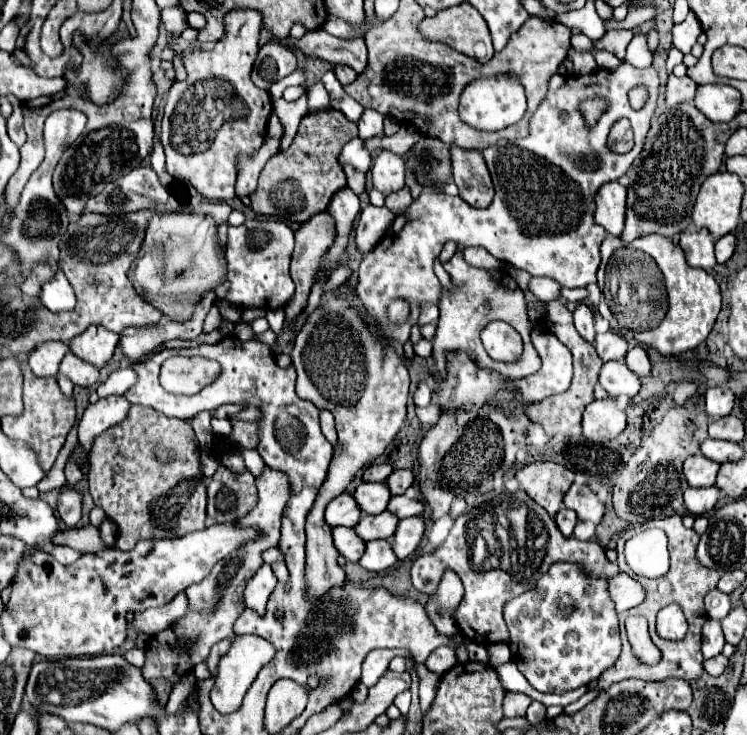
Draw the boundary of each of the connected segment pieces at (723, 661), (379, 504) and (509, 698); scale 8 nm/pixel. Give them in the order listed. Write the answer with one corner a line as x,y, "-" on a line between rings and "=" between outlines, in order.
718,655
718,657
706,661
706,673
710,673
710,675
720,675
720,673
726,669
726,665
728,665
728,659
726,659
724,655
=
360,483
354,491
354,499
362,513
378,515
390,501
390,491
384,483
=
508,691
504,697
504,717
524,717
532,699
522,693

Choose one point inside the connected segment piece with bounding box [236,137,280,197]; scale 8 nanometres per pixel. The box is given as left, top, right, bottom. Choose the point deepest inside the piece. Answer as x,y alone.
249,168

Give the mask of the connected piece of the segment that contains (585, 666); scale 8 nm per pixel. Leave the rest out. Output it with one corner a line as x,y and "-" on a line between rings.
556,563
550,571
536,583
536,589
514,597
504,607
504,619
510,629
510,651
520,673
530,681
530,685
542,693
566,693
582,685
590,685
606,669
614,667
622,651
618,619
614,603
606,589
606,579
586,577
578,565

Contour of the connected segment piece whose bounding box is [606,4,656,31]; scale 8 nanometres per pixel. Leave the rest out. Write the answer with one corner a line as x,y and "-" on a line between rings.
653,4
645,5
633,11
629,11
626,18
621,21
611,21
608,23
606,30
627,29
633,30
642,23
653,19
656,15
656,9

